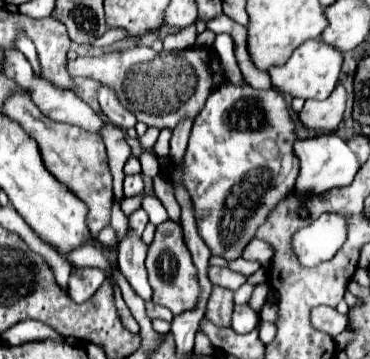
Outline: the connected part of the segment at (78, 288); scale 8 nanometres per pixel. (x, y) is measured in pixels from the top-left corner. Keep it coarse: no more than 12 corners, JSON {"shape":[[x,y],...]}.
{"shape":[[82,269],[70,275],[68,295],[76,303],[88,301],[104,283],[104,271]]}

